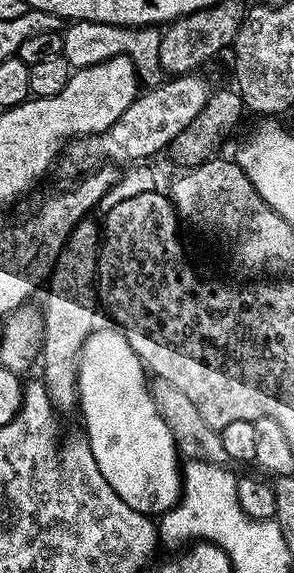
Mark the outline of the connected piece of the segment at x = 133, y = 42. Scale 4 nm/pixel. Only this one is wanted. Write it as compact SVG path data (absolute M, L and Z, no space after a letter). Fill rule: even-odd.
M74 20L63 29L63 56L72 69L98 66L98 62L106 62L119 56L133 57L141 69L148 68L148 88L156 88L163 84L166 73L160 65L158 50L160 49L161 29L156 26L147 28L123 28L117 24L94 22L93 20Z

